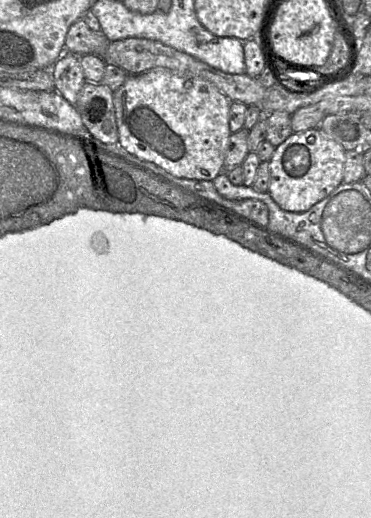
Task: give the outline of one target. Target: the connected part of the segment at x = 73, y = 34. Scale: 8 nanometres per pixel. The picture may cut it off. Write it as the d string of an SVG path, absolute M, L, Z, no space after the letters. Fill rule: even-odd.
M79 19L66 34L65 50L77 56L95 54L103 58L110 42L101 31L91 30L83 19Z

